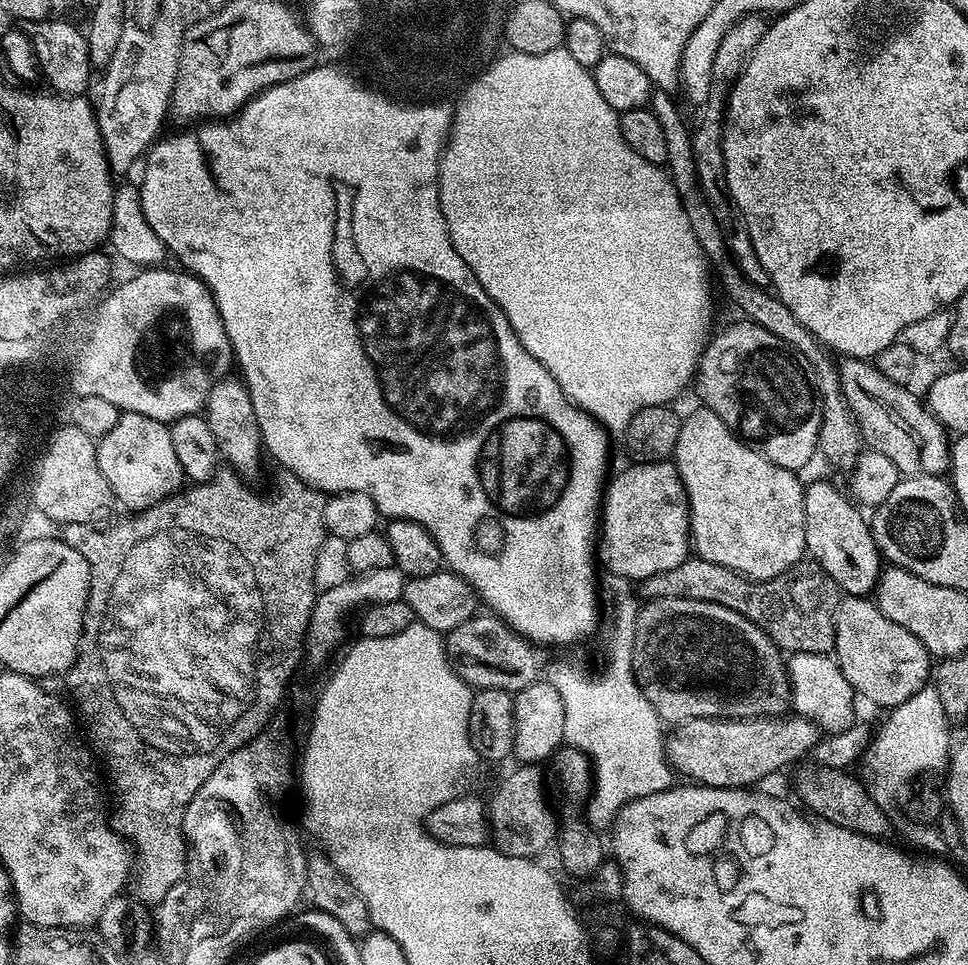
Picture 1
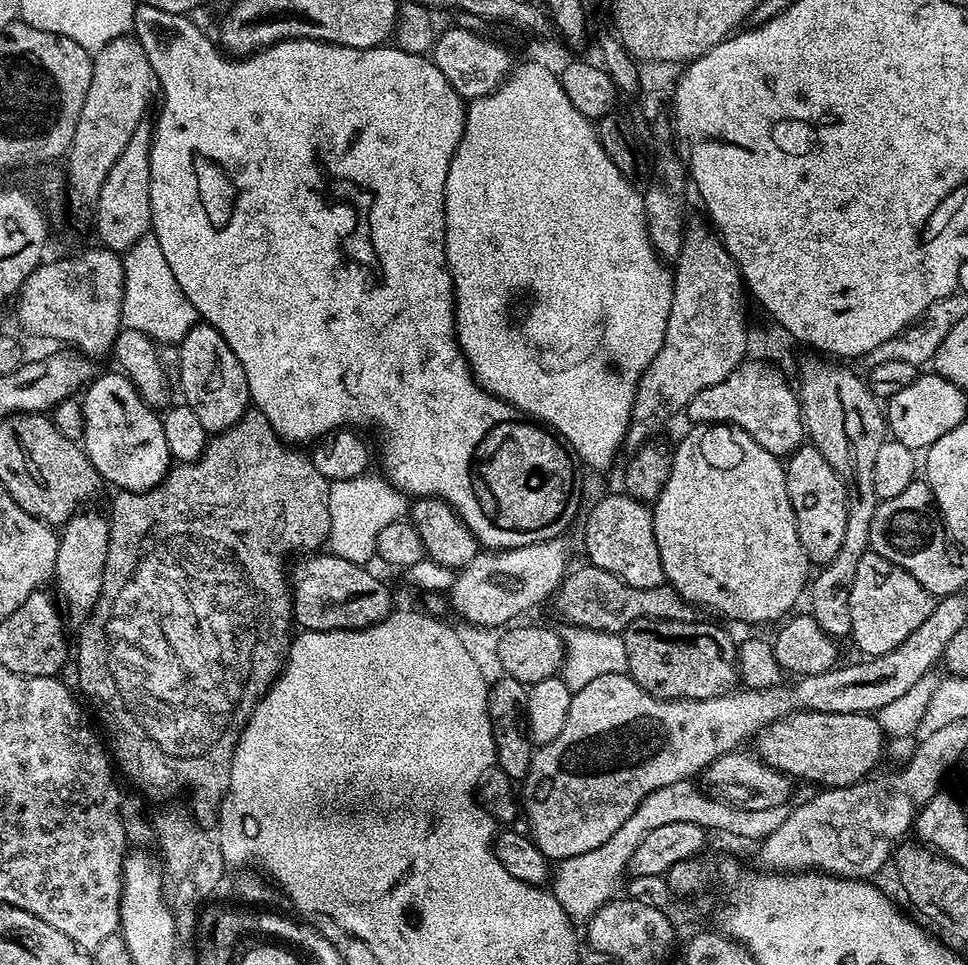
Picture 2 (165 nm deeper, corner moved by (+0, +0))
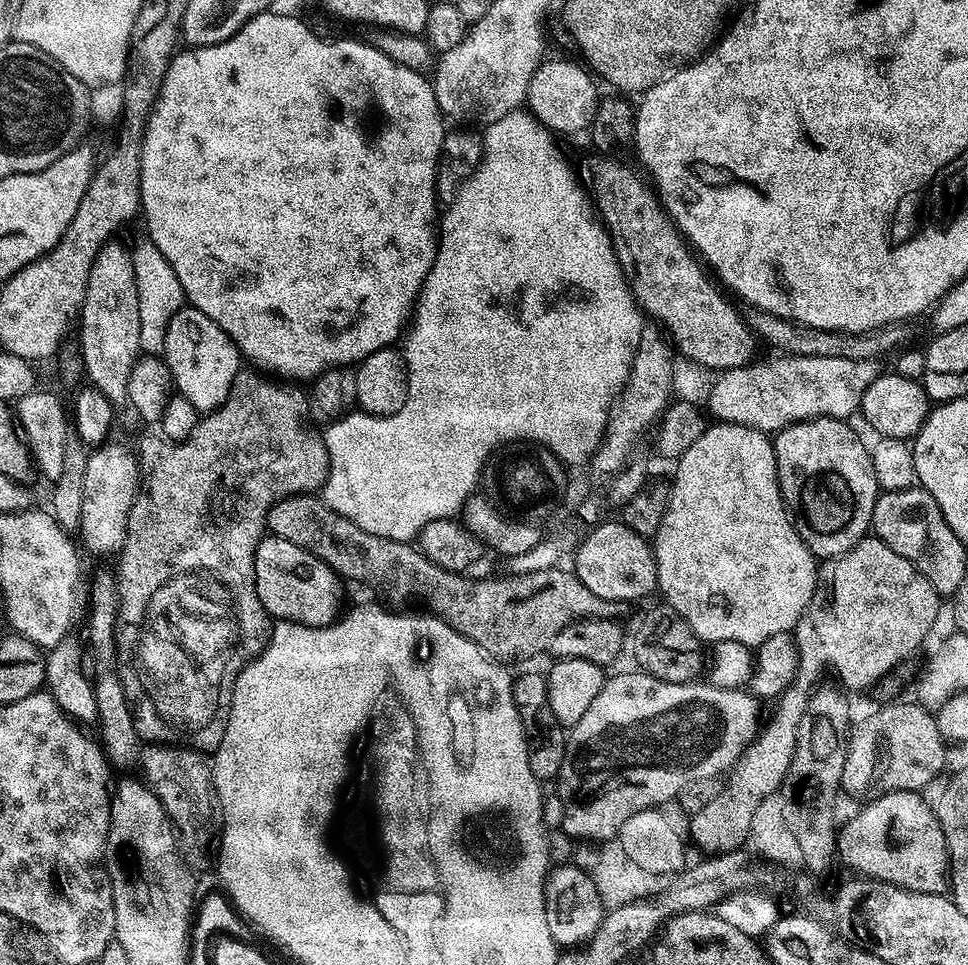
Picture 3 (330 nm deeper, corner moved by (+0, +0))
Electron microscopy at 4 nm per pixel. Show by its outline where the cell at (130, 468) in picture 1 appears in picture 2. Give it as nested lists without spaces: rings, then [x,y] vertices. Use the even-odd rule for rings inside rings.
[[[113,370],[105,376],[97,375],[83,389],[84,438],[82,447],[88,453],[90,462],[96,468],[101,481],[113,484],[113,489],[126,492],[144,492],[160,483],[170,467],[170,457],[166,446],[166,434],[162,434],[162,419],[157,409],[143,400],[138,390],[120,370]]]

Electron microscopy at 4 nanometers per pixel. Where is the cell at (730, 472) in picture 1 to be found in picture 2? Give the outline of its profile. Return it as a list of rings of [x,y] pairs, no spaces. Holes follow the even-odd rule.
[[[697,424],[689,427],[689,432],[675,445],[672,454],[672,469],[670,478],[662,490],[662,494],[655,500],[652,508],[652,521],[654,522],[654,538],[658,542],[658,554],[662,558],[664,575],[667,583],[682,594],[685,602],[704,608],[713,608],[732,620],[745,620],[748,624],[764,624],[767,620],[779,621],[793,611],[796,599],[805,595],[806,585],[810,580],[810,561],[802,542],[798,538],[798,526],[794,518],[794,506],[790,502],[790,494],[786,486],[786,468],[781,457],[770,454],[746,430],[736,428],[732,424]]]

